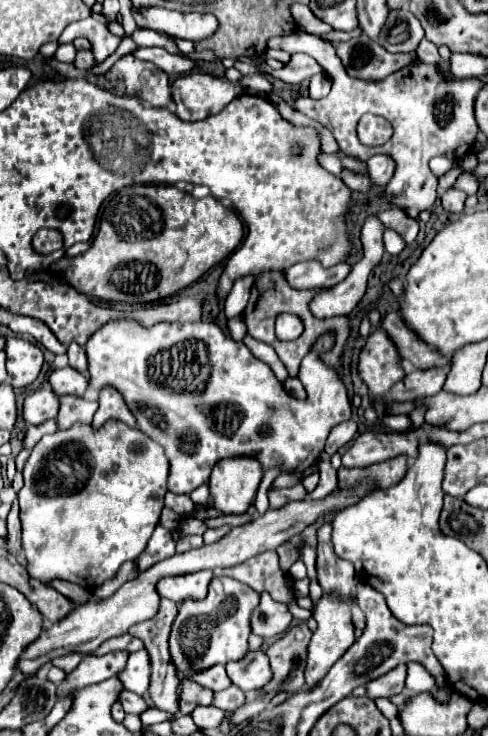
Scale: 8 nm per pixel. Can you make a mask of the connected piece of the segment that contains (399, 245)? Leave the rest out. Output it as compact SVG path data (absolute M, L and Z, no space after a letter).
M386 229L384 231L384 247L390 255L398 255L404 249L404 239L394 230Z

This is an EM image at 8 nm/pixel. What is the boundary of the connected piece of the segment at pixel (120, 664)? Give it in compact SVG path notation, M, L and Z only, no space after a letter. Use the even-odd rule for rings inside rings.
M116 651L106 655L84 655L80 665L58 687L58 697L66 697L72 689L82 689L118 675L120 669L124 669L128 655L130 655L128 651Z

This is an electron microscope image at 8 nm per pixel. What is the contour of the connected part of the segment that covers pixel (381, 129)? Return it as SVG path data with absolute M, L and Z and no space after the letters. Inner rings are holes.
M362 117L358 121L356 131L358 131L360 143L368 147L384 145L392 137L392 125L388 125L388 121L382 117Z

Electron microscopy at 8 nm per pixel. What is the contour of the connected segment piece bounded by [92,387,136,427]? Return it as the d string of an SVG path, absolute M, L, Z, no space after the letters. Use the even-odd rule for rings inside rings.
M104 387L104 389L100 391L100 407L98 407L96 415L94 415L92 425L94 425L94 427L100 427L100 425L102 425L104 421L108 421L108 419L120 419L120 421L124 421L126 425L136 427L136 419L134 419L134 415L132 415L132 411L128 409L128 405L126 405L126 401L120 397L120 393L116 393L116 389L112 389L112 387Z

